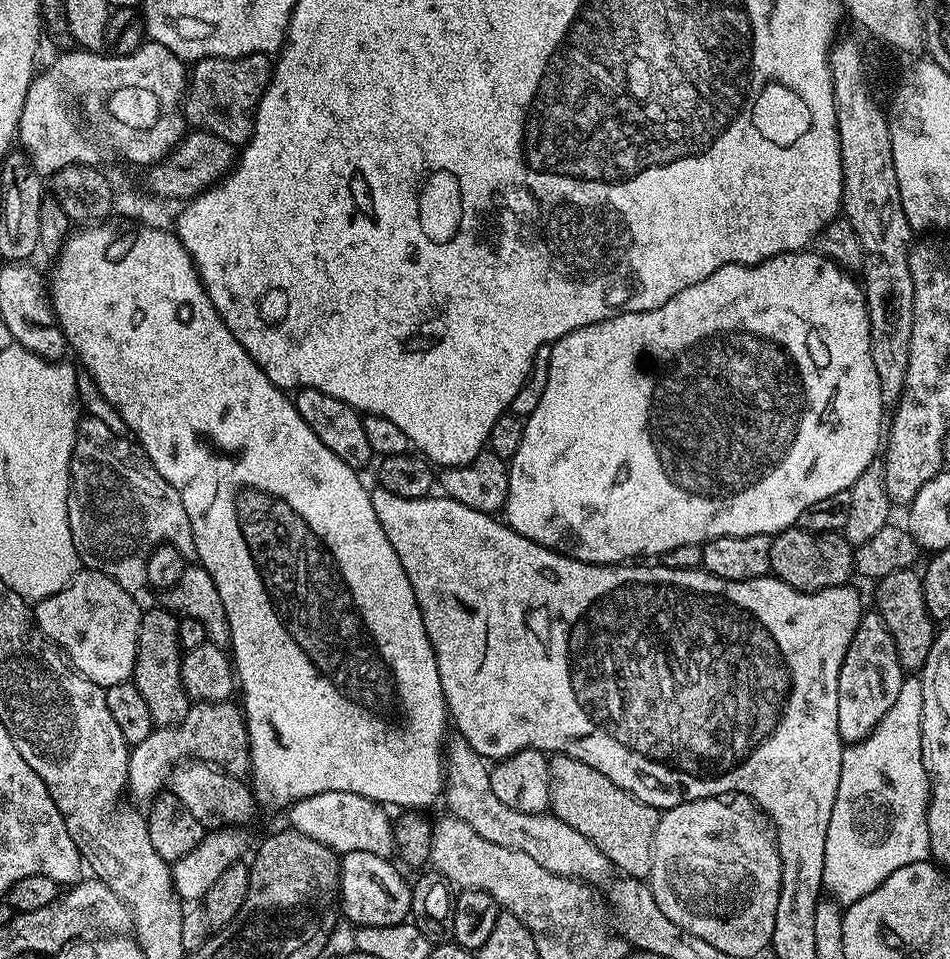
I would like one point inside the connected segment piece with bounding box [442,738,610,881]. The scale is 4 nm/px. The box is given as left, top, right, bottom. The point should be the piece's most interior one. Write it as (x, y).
(556, 847)

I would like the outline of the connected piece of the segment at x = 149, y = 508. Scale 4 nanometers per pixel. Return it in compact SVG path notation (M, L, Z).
M85 415L76 430L76 445L72 451L72 481L68 491L68 521L74 538L74 550L81 565L93 572L108 576L122 590L136 594L146 584L146 562L150 554L161 546L178 549L184 557L196 555L194 534L190 530L190 518L186 518L186 506L178 498L178 490L154 470L150 458L140 449L135 439L119 436L110 425L96 416Z

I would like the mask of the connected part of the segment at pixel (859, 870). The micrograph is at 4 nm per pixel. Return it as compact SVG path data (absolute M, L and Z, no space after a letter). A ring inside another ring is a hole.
M908 676L904 679L902 690L899 691L898 699L894 702L894 706L890 706L890 710L886 710L886 718L882 718L882 722L878 722L878 726L866 739L860 740L856 744L849 744L844 749L842 754L842 774L838 778L838 796L834 798L834 810L830 814L830 826L826 830L826 866L824 867L824 892L841 906L858 902L858 898L866 898L866 894L870 894L870 890L882 886L882 882L886 882L886 878L890 878L890 874L894 874L894 870L898 870L902 866L910 866L914 862L928 860L932 855L930 850L930 830L928 829L930 777L922 758L921 720L921 682L919 677Z

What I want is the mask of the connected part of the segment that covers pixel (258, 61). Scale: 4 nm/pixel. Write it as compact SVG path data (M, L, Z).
M265 53L238 58L206 58L191 65L186 76L182 111L185 121L193 129L203 130L243 146L252 137L252 124L256 120L256 107L270 82L274 64Z

